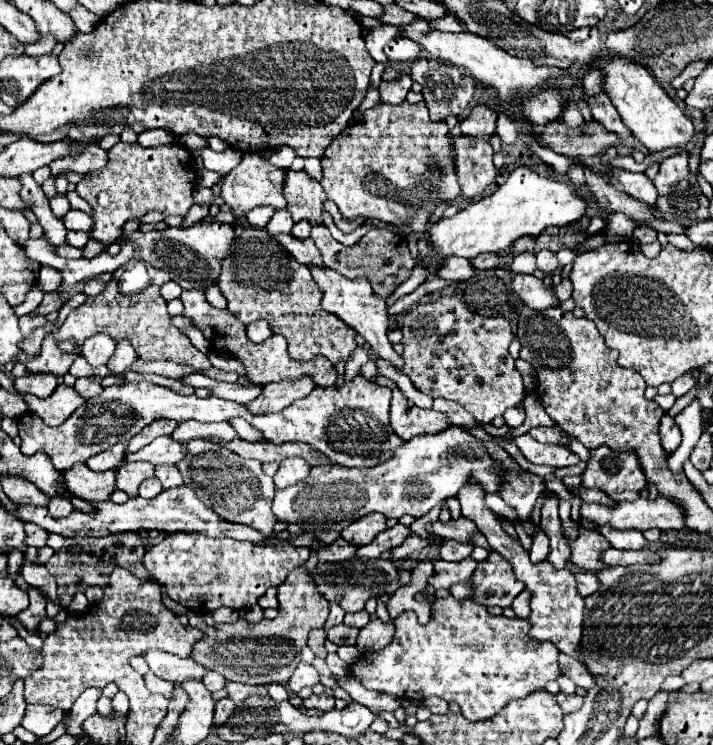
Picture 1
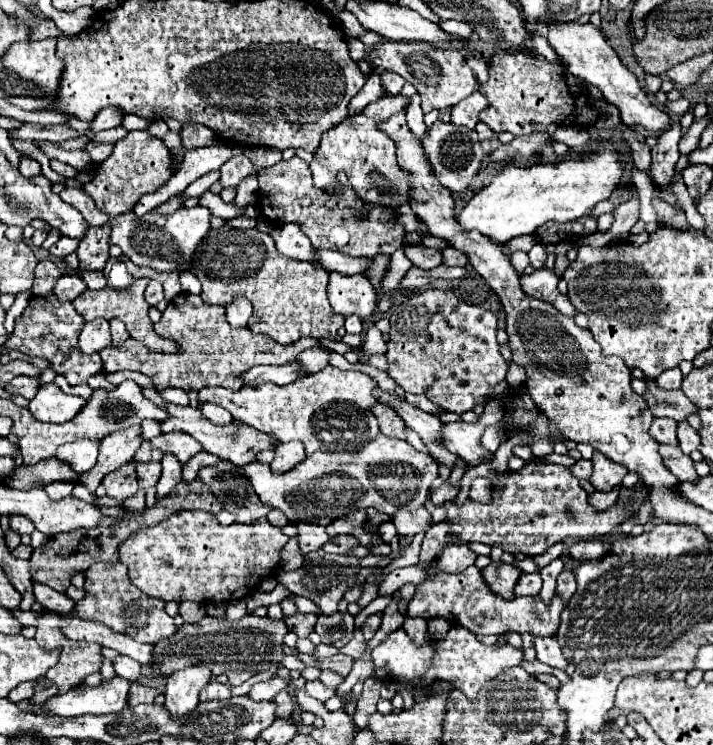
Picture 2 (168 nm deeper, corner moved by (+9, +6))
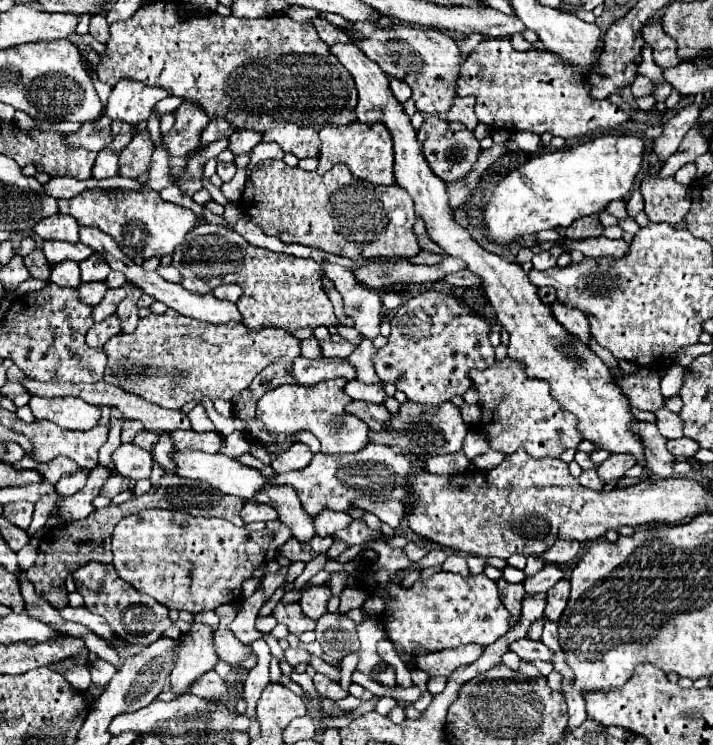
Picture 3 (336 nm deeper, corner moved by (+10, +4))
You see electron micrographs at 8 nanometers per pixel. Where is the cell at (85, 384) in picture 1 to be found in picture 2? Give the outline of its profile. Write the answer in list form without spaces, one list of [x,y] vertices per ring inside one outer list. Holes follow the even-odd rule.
[[[54,291],[46,293],[44,297],[34,295],[30,299],[28,307],[24,309],[24,313],[16,319],[14,333],[4,343],[4,349],[8,349],[8,351],[16,349],[26,355],[42,357],[42,359],[44,359],[44,355],[50,355],[48,361],[50,361],[52,369],[56,371],[56,375],[64,375],[70,385],[78,385],[78,383],[86,381],[88,377],[102,371],[100,355],[98,353],[84,355],[78,347],[78,335],[80,335],[84,323],[86,323],[84,317],[74,309],[74,305],[70,301],[66,301],[66,303],[58,301]]]

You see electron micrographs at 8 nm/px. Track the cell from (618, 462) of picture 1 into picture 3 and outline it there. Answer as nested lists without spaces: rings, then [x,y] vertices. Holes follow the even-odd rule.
[[[623,453],[623,455],[611,455],[607,461],[603,461],[603,463],[597,467],[597,475],[599,475],[605,483],[609,483],[609,481],[613,481],[613,479],[623,477],[625,471],[631,469],[633,465],[635,465],[635,459],[633,459],[631,455],[627,455],[627,453]]]

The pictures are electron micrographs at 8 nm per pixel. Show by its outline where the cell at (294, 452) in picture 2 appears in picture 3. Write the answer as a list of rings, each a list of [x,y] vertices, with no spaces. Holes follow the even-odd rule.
[[[293,443],[285,453],[281,453],[279,457],[275,457],[271,461],[271,467],[275,473],[285,473],[285,471],[293,471],[293,469],[303,469],[309,465],[313,453],[305,443]]]

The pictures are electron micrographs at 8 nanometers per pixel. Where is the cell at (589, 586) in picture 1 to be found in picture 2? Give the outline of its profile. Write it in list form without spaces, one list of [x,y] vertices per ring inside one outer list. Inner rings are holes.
[[[562,571],[558,575],[558,585],[556,585],[556,591],[562,599],[570,599],[570,595],[574,595],[576,591],[576,579],[574,579],[574,573],[572,571]]]

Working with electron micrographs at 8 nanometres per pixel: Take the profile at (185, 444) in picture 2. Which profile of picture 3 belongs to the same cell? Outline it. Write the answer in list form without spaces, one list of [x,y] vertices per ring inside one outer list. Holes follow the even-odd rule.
[[[173,431],[169,433],[177,451],[203,451],[217,453],[221,445],[219,433],[197,433],[197,431]]]

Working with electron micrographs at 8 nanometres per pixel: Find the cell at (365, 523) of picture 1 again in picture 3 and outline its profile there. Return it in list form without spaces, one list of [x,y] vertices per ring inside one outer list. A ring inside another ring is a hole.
[[[325,509],[319,515],[315,515],[313,521],[315,521],[315,527],[317,527],[317,535],[319,537],[329,537],[335,531],[341,531],[341,529],[349,527],[353,517],[349,513],[337,513],[337,511]]]

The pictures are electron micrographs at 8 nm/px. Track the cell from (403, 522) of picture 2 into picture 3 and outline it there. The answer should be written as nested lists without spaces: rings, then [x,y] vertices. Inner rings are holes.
[[[355,499],[353,501],[355,507],[369,511],[373,515],[377,515],[383,523],[391,525],[393,529],[399,527],[399,523],[403,521],[403,517],[407,515],[407,507],[401,501],[369,501],[369,499]]]

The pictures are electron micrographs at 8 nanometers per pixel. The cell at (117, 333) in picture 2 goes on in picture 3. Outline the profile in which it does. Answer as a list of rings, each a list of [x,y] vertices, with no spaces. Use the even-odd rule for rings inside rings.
[[[135,289],[133,293],[129,293],[119,305],[117,305],[117,317],[121,319],[121,333],[129,333],[137,327],[137,321],[139,321],[139,307],[137,307],[137,299],[143,295],[141,289]]]

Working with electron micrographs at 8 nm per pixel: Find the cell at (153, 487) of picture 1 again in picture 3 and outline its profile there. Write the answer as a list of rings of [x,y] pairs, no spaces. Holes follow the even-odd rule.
[[[119,445],[113,453],[113,463],[117,467],[117,473],[121,473],[127,479],[149,479],[153,459],[151,453],[137,447],[137,445]]]

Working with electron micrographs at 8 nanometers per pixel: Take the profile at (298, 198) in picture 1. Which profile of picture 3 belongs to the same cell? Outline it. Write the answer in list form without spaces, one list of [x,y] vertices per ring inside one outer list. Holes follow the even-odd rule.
[[[261,161],[259,169],[249,173],[241,209],[247,213],[267,235],[275,235],[285,243],[301,243],[307,247],[321,249],[325,253],[335,253],[341,257],[349,257],[353,261],[359,259],[413,259],[421,253],[415,233],[415,209],[413,199],[401,187],[373,187],[371,183],[363,183],[353,177],[345,165],[335,165],[329,173],[317,175],[315,171],[303,171],[301,167],[289,167],[283,161]]]

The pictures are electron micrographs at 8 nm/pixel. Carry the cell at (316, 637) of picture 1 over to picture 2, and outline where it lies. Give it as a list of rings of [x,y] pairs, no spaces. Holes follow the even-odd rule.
[[[294,613],[290,617],[284,617],[284,623],[290,631],[294,631],[298,637],[308,637],[314,631],[318,615],[316,613]]]

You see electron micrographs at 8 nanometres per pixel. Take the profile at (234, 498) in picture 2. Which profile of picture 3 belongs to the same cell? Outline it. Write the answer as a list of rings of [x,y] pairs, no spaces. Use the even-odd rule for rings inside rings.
[[[247,501],[241,509],[241,519],[245,523],[251,523],[251,521],[271,521],[271,519],[277,519],[277,511],[269,505],[263,505],[263,503],[255,503],[255,501]]]

